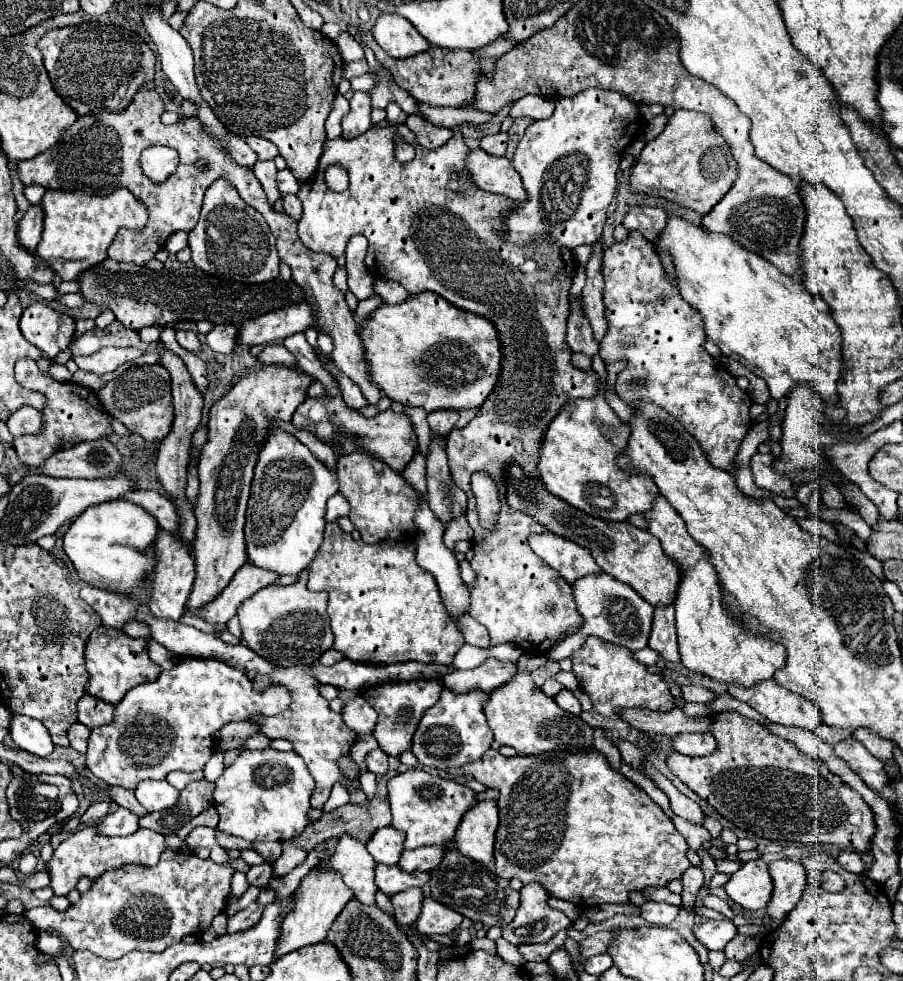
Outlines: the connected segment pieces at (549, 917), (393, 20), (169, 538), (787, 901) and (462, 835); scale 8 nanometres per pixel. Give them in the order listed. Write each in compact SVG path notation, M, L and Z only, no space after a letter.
M527 884L521 888L521 908L511 924L503 928L503 938L511 944L539 944L551 940L559 930L565 930L571 920L553 910L549 904L549 892L541 884Z
M381 12L371 34L391 58L409 58L429 48L429 42L399 14Z
M161 530L157 538L157 568L153 570L153 576L149 578L151 590L153 590L153 596L149 602L151 612L157 618L179 620L185 612L185 604L191 594L193 580L195 580L195 562L191 556L191 546L183 540L177 540L177 536Z
M773 860L769 862L769 874L773 878L775 890L767 912L771 918L783 920L803 896L807 886L807 870L803 864L793 860Z
M479 800L463 816L455 832L455 848L471 860L489 864L493 860L497 824L499 824L497 802Z

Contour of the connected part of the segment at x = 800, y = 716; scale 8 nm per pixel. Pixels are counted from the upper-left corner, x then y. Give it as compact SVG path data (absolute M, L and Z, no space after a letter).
M765 680L765 684L757 684L757 688L729 688L729 694L775 724L817 732L823 722L821 710L817 710L815 704L809 704L803 696L785 692L775 680Z

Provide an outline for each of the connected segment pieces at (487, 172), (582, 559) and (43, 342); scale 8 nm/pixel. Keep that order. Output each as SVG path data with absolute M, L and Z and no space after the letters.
M477 148L467 156L467 170L481 190L503 194L517 202L527 200L521 176L507 158L489 156L487 152L481 152L481 148Z
M537 534L529 538L531 550L543 558L551 568L555 568L569 584L575 580L587 576L587 574L601 574L601 568L595 564L593 556L573 544L571 540L565 540L557 534Z
M33 304L25 308L21 316L23 336L35 344L49 360L67 350L73 342L75 320L67 314L59 314L45 304Z

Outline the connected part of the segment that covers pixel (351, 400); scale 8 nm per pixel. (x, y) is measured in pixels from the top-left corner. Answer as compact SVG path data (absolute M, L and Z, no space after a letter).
M320 358L322 366L337 380L337 384L339 384L339 390L341 390L341 396L343 396L343 400L345 400L345 404L349 406L349 408L363 408L363 406L367 406L369 402L365 400L365 396L361 394L361 388L353 382L353 380L349 380L345 374L343 374L336 365L331 362L323 362Z

